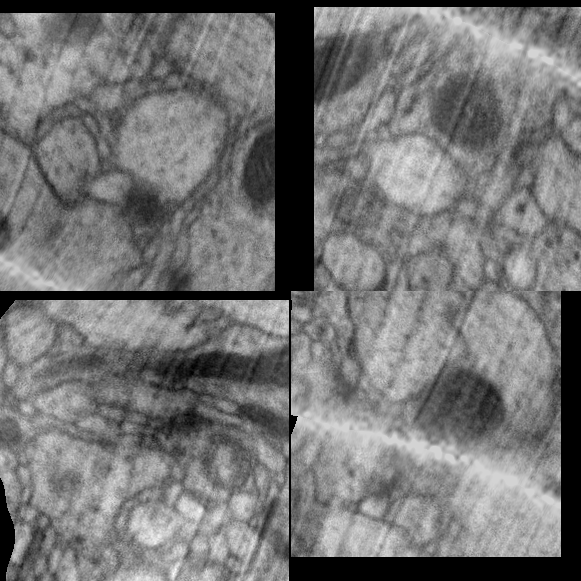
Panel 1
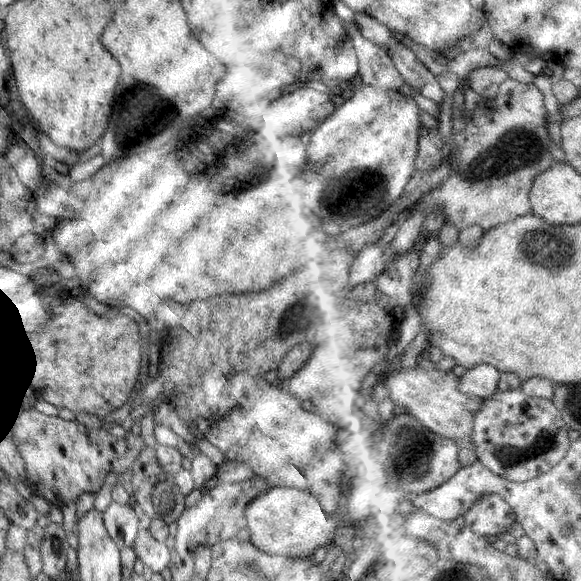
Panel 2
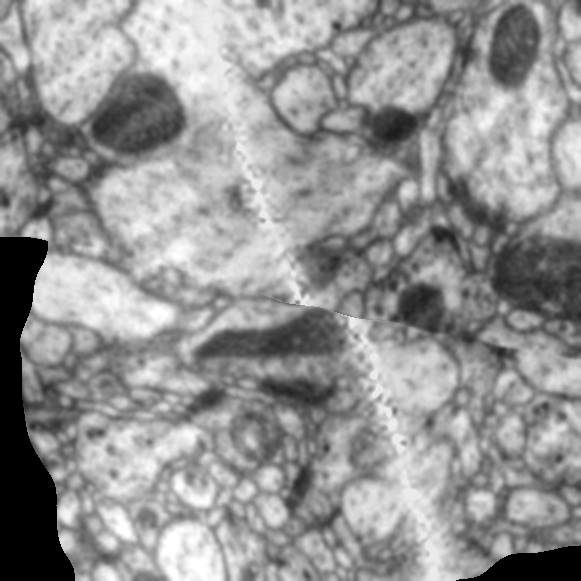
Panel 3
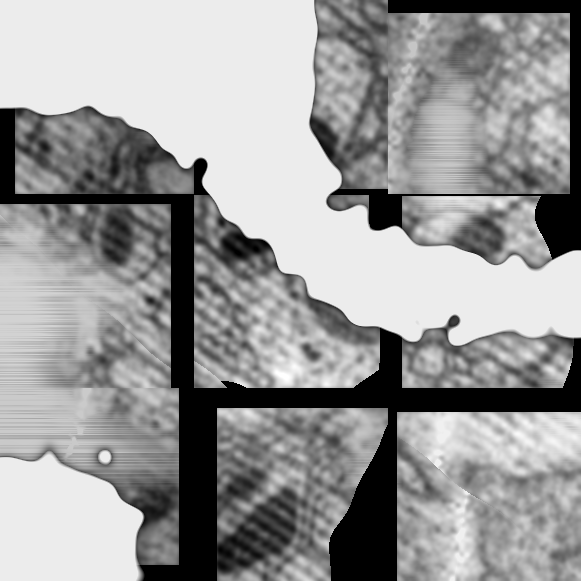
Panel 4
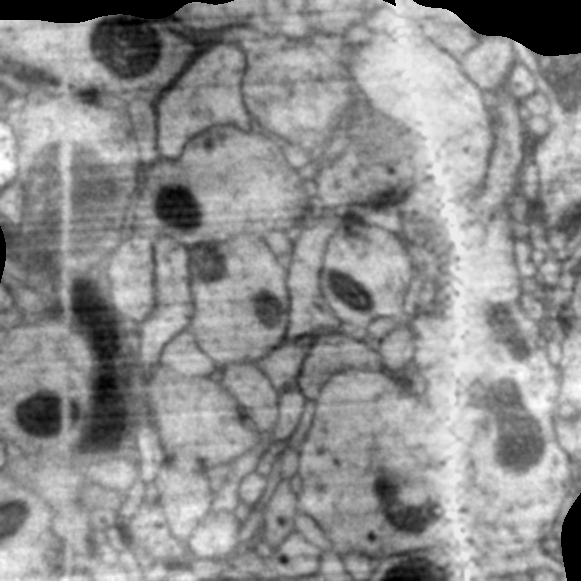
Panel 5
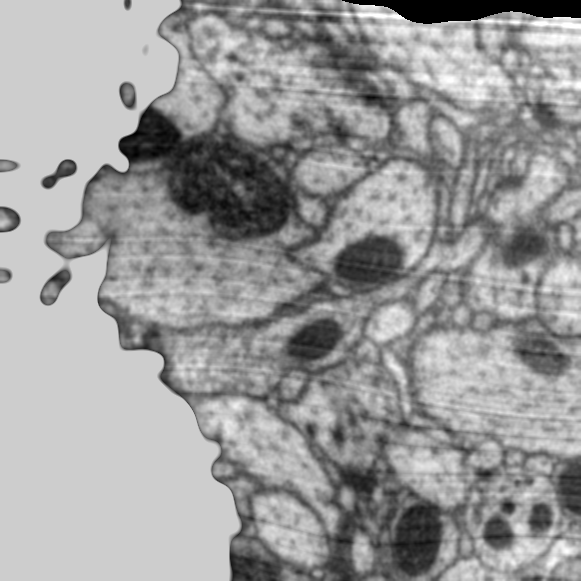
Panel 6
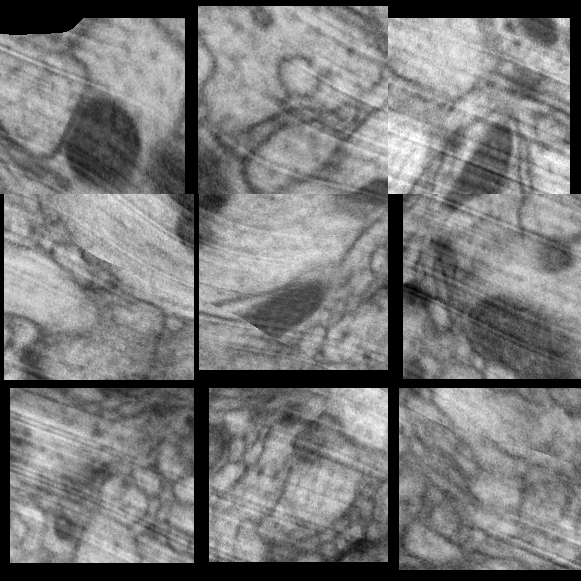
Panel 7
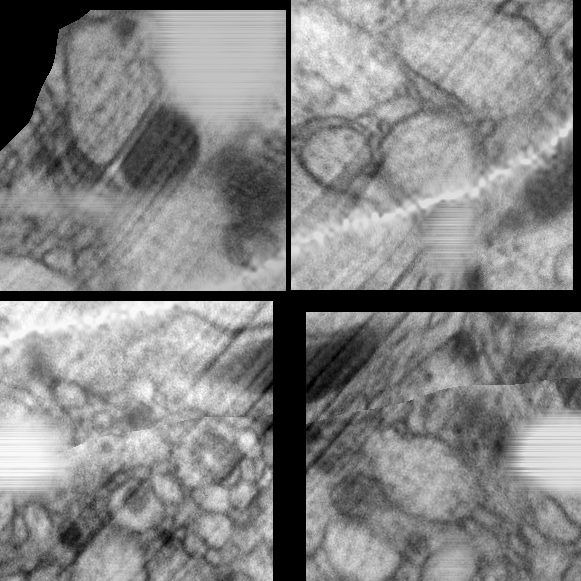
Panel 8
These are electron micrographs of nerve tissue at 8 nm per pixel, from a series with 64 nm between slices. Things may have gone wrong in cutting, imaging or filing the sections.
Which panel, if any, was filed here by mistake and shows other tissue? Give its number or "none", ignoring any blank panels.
5

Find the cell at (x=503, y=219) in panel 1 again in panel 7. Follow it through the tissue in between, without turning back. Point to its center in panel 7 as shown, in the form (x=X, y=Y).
(x=485, y=451)

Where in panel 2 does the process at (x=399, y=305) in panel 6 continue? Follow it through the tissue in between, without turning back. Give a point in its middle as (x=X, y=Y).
(x=367, y=265)

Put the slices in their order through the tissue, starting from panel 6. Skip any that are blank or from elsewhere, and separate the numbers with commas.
6, 2, 4, 7, 8, 3, 1

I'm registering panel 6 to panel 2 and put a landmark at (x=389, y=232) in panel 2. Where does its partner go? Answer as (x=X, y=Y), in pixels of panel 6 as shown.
(x=401, y=300)

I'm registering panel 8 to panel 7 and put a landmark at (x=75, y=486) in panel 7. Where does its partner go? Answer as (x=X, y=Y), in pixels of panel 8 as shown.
(x=87, y=489)

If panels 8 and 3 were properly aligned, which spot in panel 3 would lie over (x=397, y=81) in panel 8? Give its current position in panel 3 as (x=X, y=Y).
(x=360, y=5)

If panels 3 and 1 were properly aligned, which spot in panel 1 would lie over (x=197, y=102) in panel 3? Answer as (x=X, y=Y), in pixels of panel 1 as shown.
(x=516, y=398)

